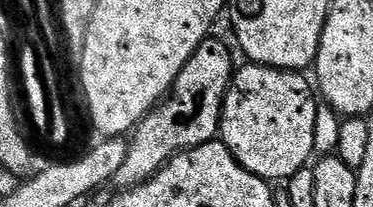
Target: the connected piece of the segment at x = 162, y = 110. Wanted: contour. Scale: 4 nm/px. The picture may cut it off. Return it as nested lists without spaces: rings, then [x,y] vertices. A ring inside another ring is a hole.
[[[216,37],[204,39],[175,78],[169,94],[148,113],[130,136],[125,161],[113,180],[119,189],[148,183],[174,155],[212,142],[219,135],[223,102],[231,87],[231,51]]]

